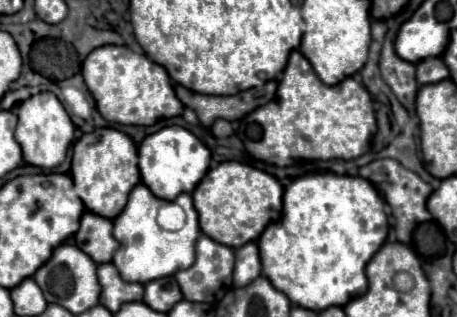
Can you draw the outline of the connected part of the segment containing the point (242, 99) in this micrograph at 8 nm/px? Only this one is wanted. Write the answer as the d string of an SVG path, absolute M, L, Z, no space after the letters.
M176 85L174 91L176 91L178 99L182 101L182 105L190 107L198 115L198 119L204 127L210 127L216 119L226 119L226 121L242 119L244 115L248 115L250 111L254 111L258 107L258 97L252 89L242 91L238 95L228 95L228 97L194 93L194 91L184 89L182 85Z

